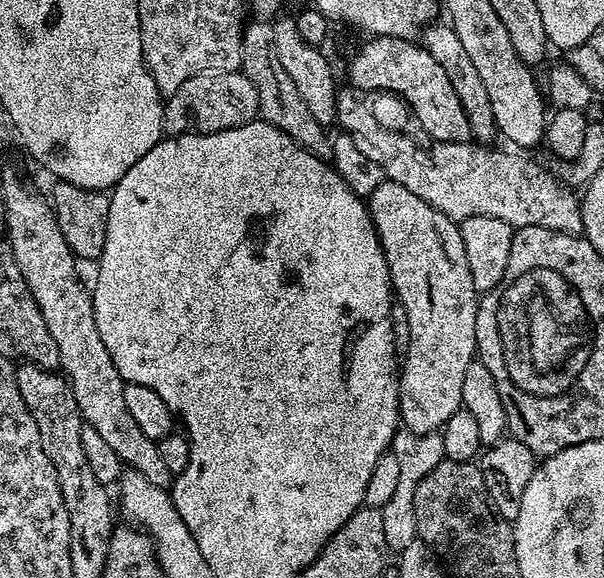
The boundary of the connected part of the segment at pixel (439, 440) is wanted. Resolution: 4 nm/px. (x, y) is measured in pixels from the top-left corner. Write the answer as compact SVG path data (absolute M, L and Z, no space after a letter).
M401 429L394 435L391 459L399 465L399 485L395 488L391 501L387 501L387 505L379 509L383 517L383 537L390 552L400 553L403 549L407 549L407 545L411 545L411 541L418 539L415 525L415 489L419 481L423 481L423 477L427 477L427 473L431 473L431 469L435 469L435 465L439 465L444 458L443 437L440 433L416 435Z

